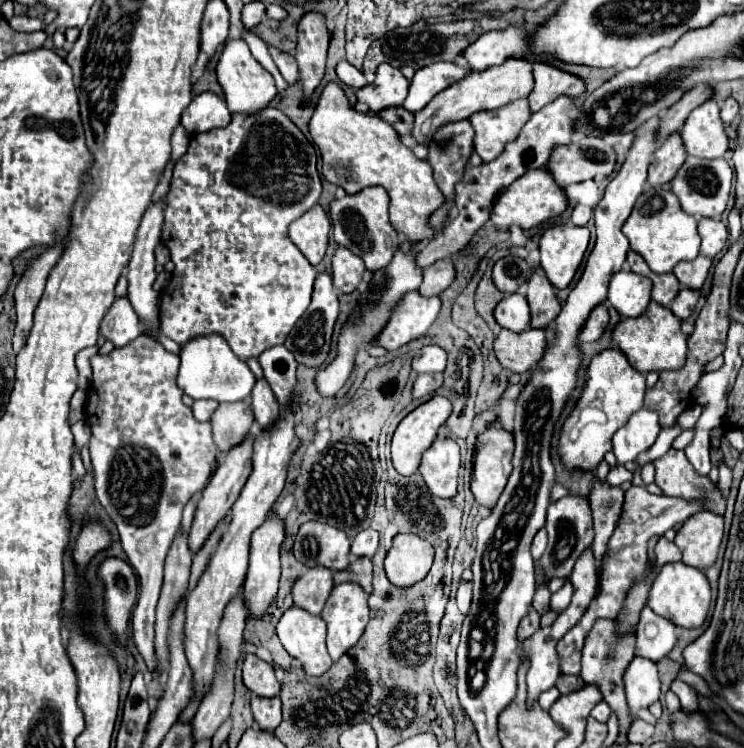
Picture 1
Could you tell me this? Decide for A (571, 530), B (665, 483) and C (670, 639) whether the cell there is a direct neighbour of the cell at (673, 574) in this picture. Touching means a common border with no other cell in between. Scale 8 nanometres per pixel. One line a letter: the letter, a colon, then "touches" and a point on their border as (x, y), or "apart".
A: apart
B: apart
C: touches (661, 616)

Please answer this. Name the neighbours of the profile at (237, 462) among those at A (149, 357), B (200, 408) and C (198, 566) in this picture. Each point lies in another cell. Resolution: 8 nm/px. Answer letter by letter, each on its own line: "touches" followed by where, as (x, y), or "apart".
A: touches (204, 486)
B: apart
C: touches (208, 537)

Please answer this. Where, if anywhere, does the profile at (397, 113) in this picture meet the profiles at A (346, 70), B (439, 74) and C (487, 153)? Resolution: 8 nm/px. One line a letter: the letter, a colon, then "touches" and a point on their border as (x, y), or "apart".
A: apart
B: touches (407, 110)
C: apart

